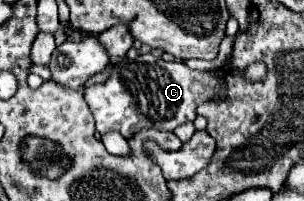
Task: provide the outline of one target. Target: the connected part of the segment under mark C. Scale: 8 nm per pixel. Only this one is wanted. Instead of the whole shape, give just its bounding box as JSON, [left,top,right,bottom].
[84,54,226,138]

